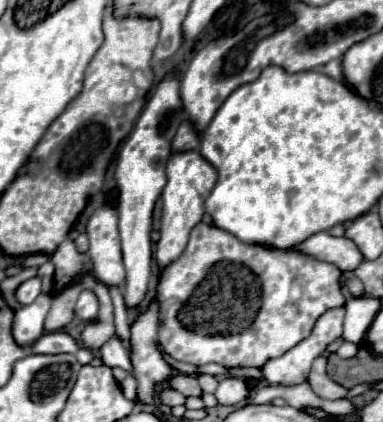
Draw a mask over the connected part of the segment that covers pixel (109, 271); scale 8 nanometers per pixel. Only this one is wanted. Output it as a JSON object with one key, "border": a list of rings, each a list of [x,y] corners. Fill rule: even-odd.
{"border":[[[111,207],[97,209],[87,223],[91,273],[107,287],[125,283],[125,267],[121,261],[121,245],[117,231],[117,211]]]}

